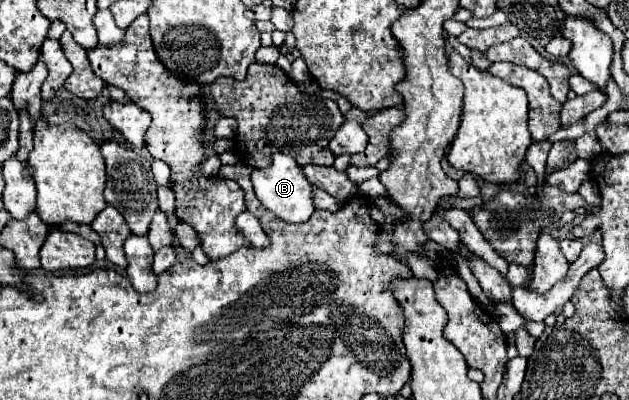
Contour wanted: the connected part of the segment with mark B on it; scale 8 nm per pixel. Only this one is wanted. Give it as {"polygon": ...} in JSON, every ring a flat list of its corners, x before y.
{"polygon":[[275,154,271,166,253,170,251,182,255,186,255,194,261,200,261,204,285,222,301,224,301,222,307,222,311,218,311,214,315,212,313,186,307,182,307,178,303,174,303,168,287,154]]}

